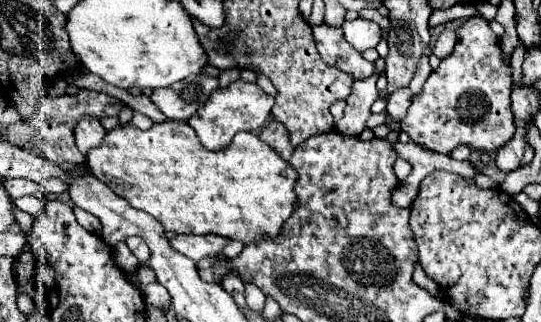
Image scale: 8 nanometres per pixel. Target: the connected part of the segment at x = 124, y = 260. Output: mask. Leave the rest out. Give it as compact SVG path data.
M120 241L114 247L114 261L116 261L116 265L118 265L122 271L126 271L126 273L130 273L130 275L136 271L136 267L138 267L138 263L140 263L140 261L136 261L134 253L130 253L130 249L126 247L125 241Z

